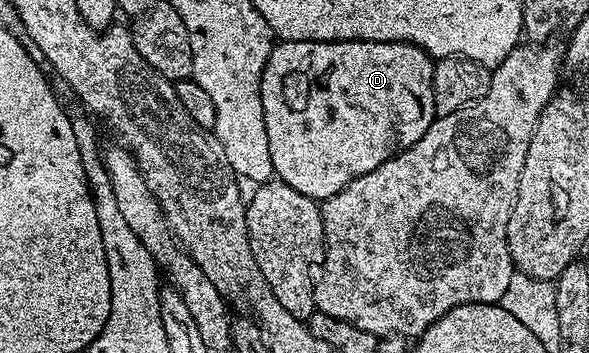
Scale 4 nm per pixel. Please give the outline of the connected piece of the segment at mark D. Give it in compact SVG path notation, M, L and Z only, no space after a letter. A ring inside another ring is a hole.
M283 40L274 43L262 74L261 96L263 118L266 122L267 146L271 152L271 162L276 179L282 180L291 190L307 194L307 198L323 201L339 194L351 181L375 170L383 162L402 152L404 148L415 146L431 126L437 116L435 110L435 90L433 89L434 57L419 46L403 42L371 42L370 40Z

